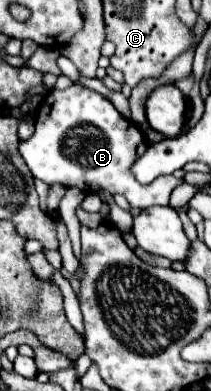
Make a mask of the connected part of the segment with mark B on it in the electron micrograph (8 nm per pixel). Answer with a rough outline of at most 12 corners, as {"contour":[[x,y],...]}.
{"contour":[[51,91],[19,143],[35,179],[169,205],[141,185],[137,125],[103,95]]}

